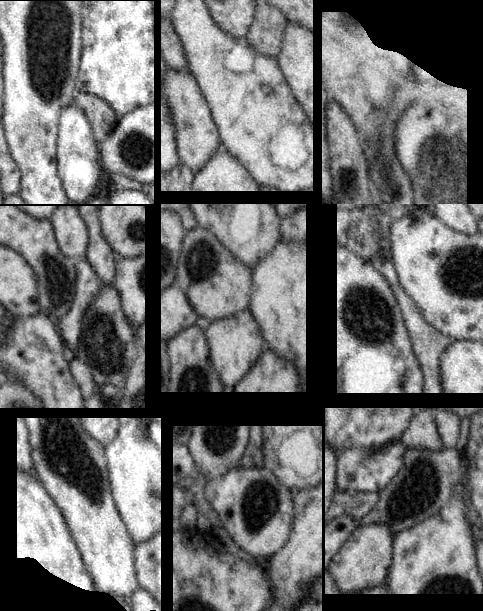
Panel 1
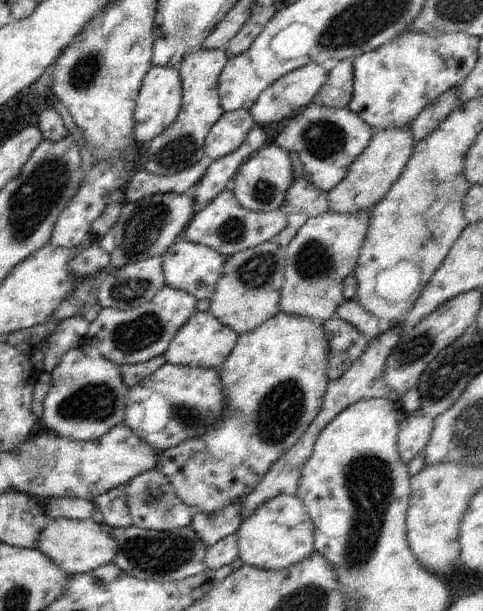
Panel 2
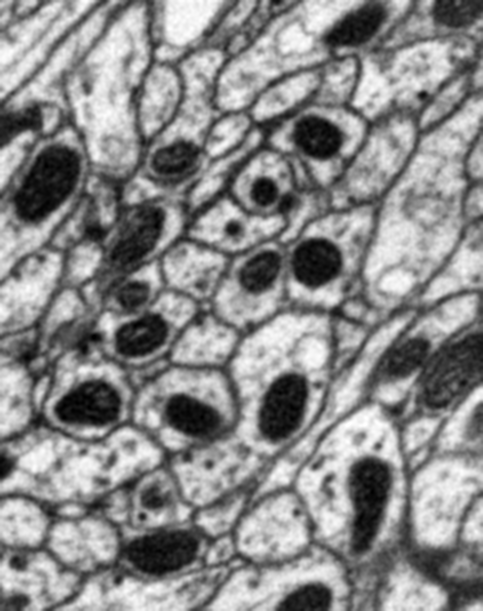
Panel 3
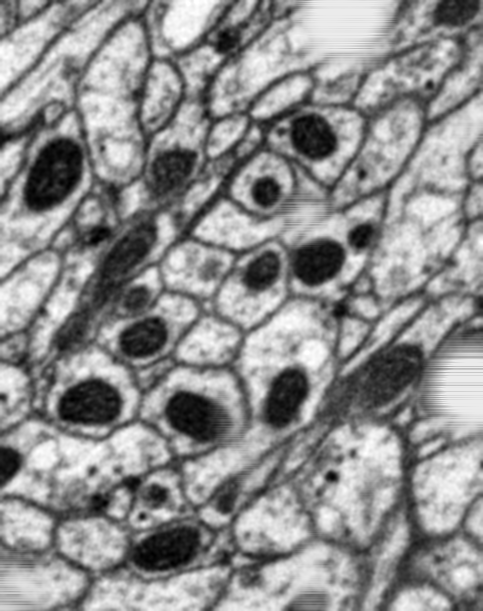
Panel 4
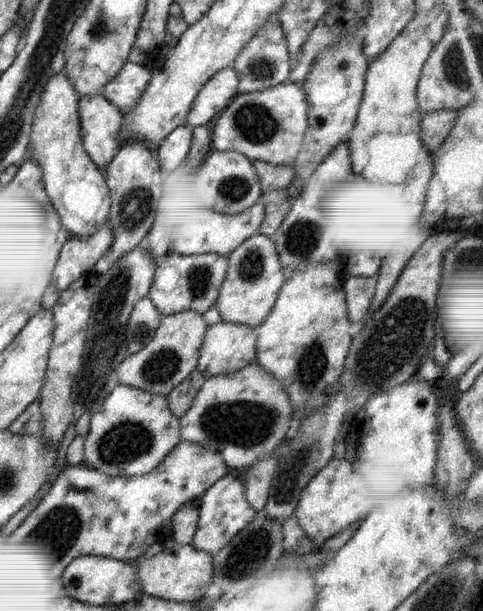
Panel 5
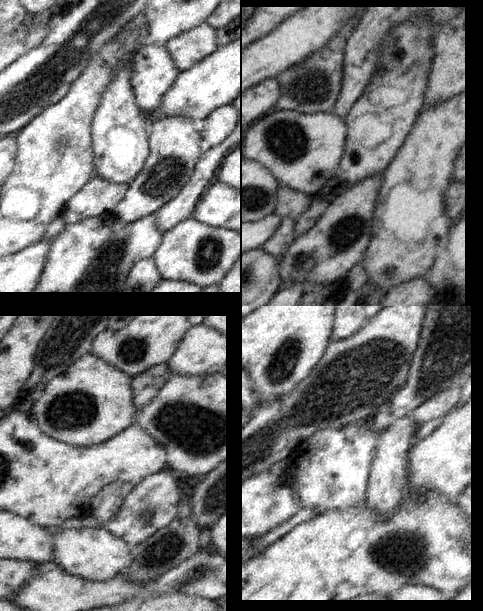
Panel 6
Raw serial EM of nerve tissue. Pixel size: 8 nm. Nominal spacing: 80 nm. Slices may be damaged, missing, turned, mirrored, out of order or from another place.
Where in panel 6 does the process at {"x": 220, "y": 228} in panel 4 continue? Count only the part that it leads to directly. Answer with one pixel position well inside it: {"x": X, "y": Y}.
{"x": 223, "y": 207}

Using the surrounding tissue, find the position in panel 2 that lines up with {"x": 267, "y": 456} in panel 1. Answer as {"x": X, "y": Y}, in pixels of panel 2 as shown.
{"x": 134, "y": 384}

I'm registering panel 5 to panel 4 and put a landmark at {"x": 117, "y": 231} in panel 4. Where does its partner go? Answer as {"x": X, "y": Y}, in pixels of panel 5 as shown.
{"x": 100, "y": 272}

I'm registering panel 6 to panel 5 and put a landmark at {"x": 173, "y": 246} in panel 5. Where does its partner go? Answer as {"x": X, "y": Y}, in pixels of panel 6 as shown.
{"x": 192, "y": 214}

